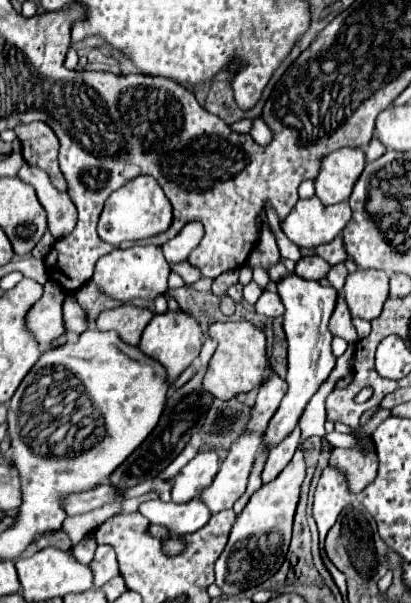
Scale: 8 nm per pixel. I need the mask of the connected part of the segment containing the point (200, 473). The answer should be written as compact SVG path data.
M213 450L199 452L177 476L171 490L171 500L175 504L185 504L193 498L197 498L215 478L219 472L217 454Z

